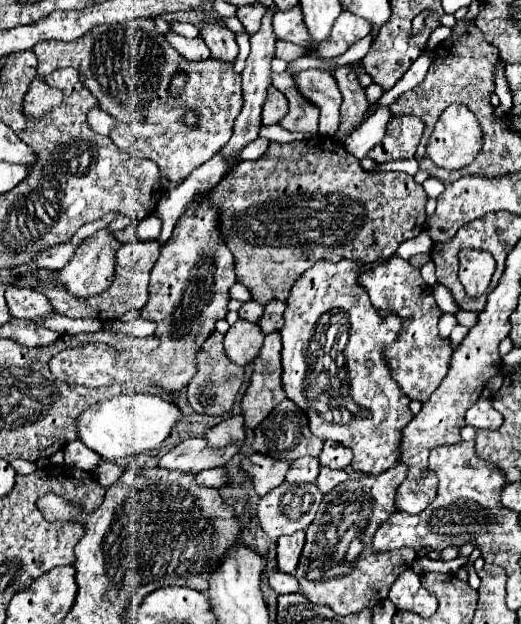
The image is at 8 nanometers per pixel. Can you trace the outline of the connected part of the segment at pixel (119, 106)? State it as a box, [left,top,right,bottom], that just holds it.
[33,20,243,190]

